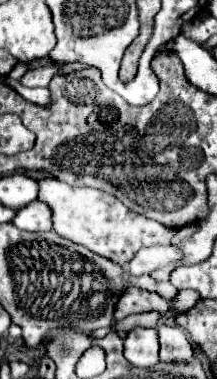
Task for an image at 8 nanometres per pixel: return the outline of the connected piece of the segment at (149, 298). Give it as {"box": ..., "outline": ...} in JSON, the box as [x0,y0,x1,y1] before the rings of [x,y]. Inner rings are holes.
{"box":[114,285,166,321],"outline":[[[128,285],[118,299],[118,307],[114,309],[114,319],[120,321],[132,313],[144,313],[144,311],[158,311],[160,315],[164,315],[166,299],[160,297],[158,293],[150,293],[136,285]]]}

